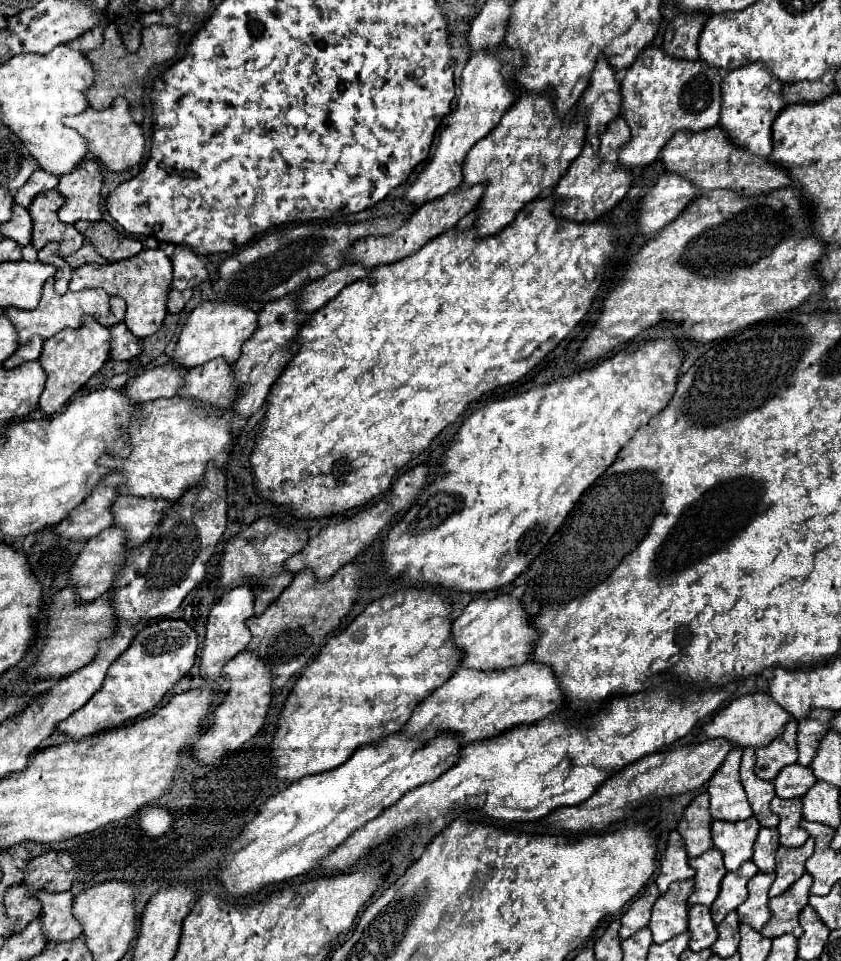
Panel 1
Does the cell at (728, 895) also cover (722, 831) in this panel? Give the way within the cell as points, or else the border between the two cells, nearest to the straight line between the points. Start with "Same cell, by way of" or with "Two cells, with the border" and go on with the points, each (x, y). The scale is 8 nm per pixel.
Two cells, with the border (728, 871), (735, 871), (737, 870), (737, 868), (741, 867), (741, 864), (743, 864), (743, 862), (747, 862), (747, 860), (752, 860)

